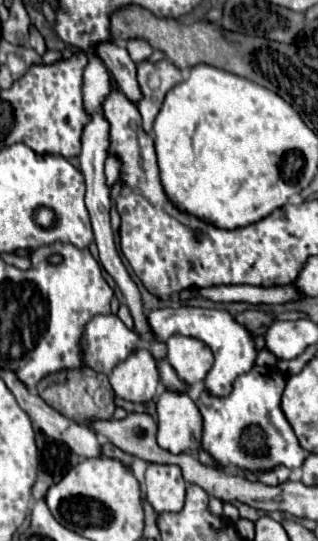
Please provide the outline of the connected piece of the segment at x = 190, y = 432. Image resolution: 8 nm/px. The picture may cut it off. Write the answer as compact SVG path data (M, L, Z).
M167 388L163 390L163 394L157 398L157 428L159 446L173 454L193 452L201 448L197 446L197 438L201 438L201 412L187 392L175 392Z

